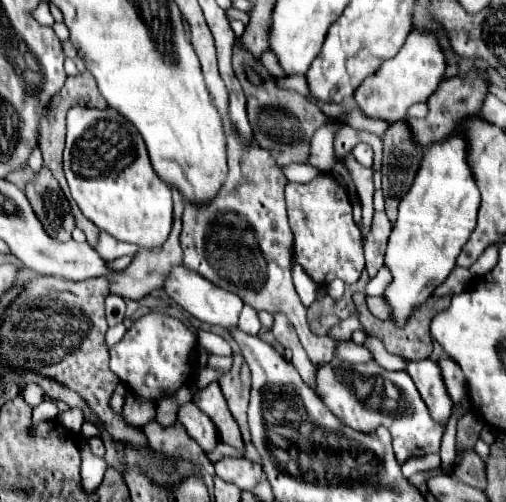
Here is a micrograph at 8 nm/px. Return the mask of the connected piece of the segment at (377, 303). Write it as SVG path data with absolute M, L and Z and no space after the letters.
M367 297L367 309L377 317L377 319L387 319L391 321L391 309L387 309L387 303L383 297Z

